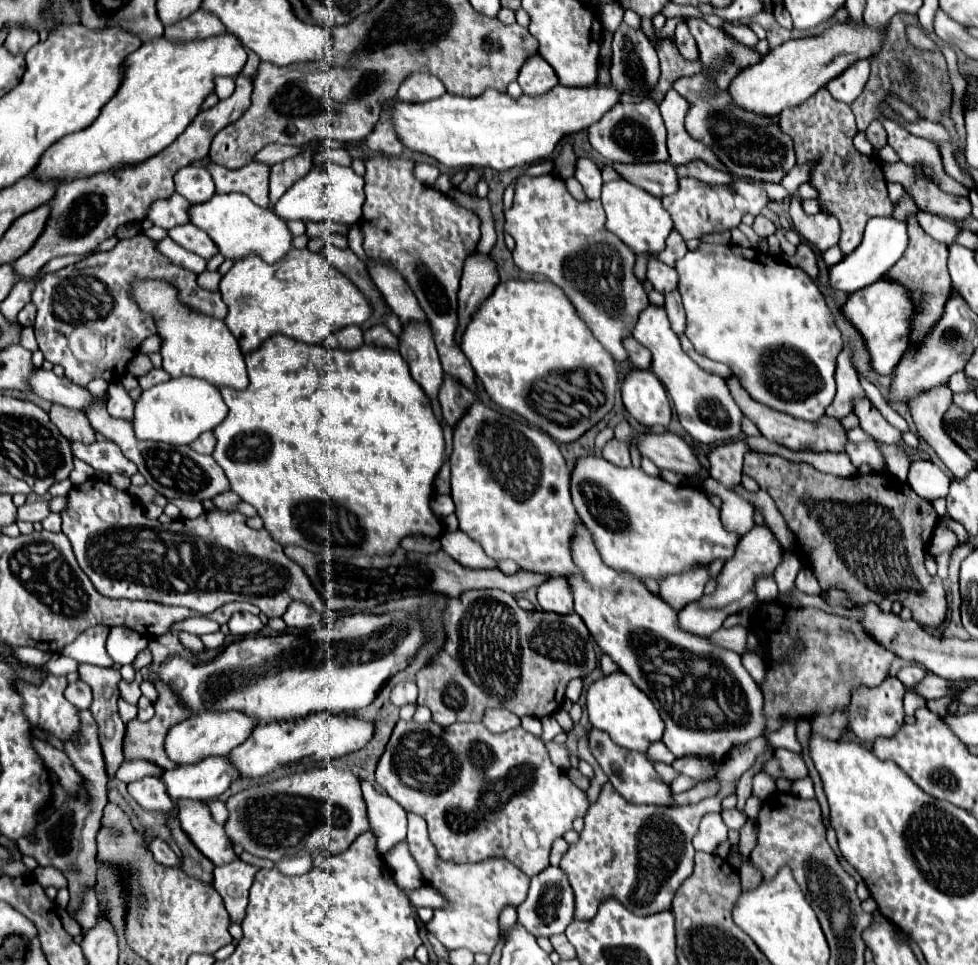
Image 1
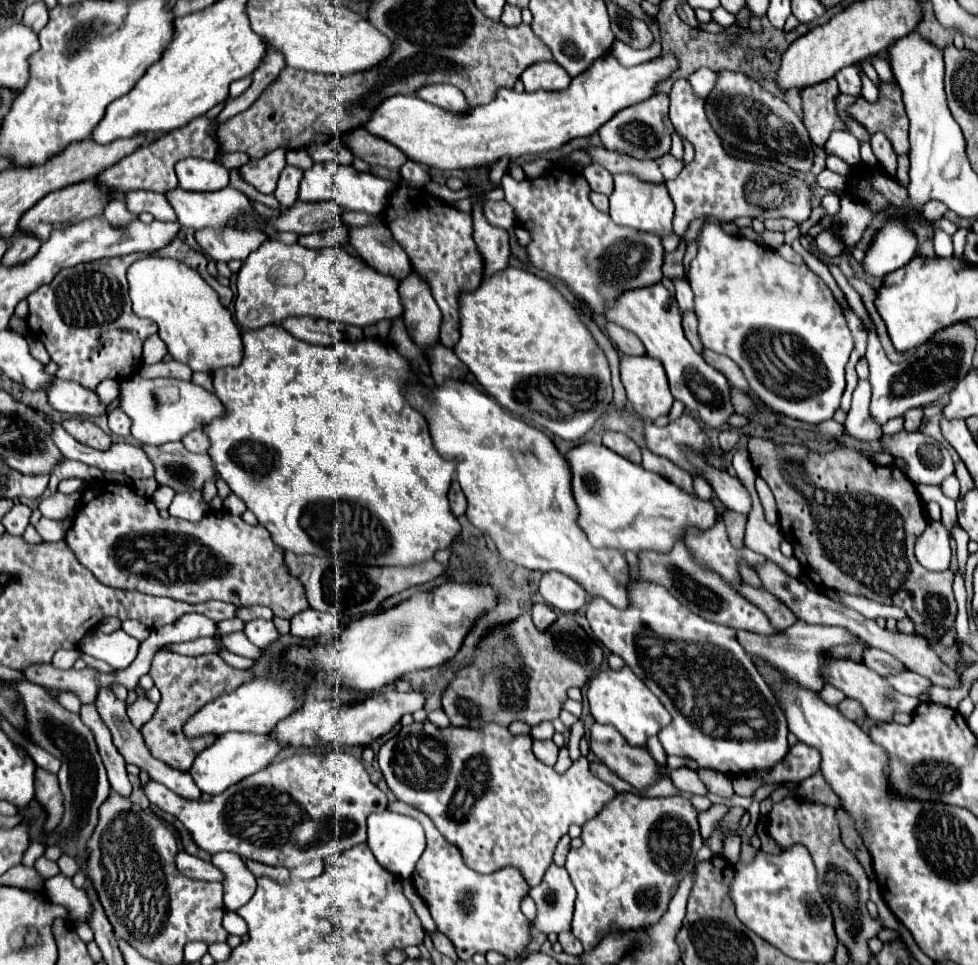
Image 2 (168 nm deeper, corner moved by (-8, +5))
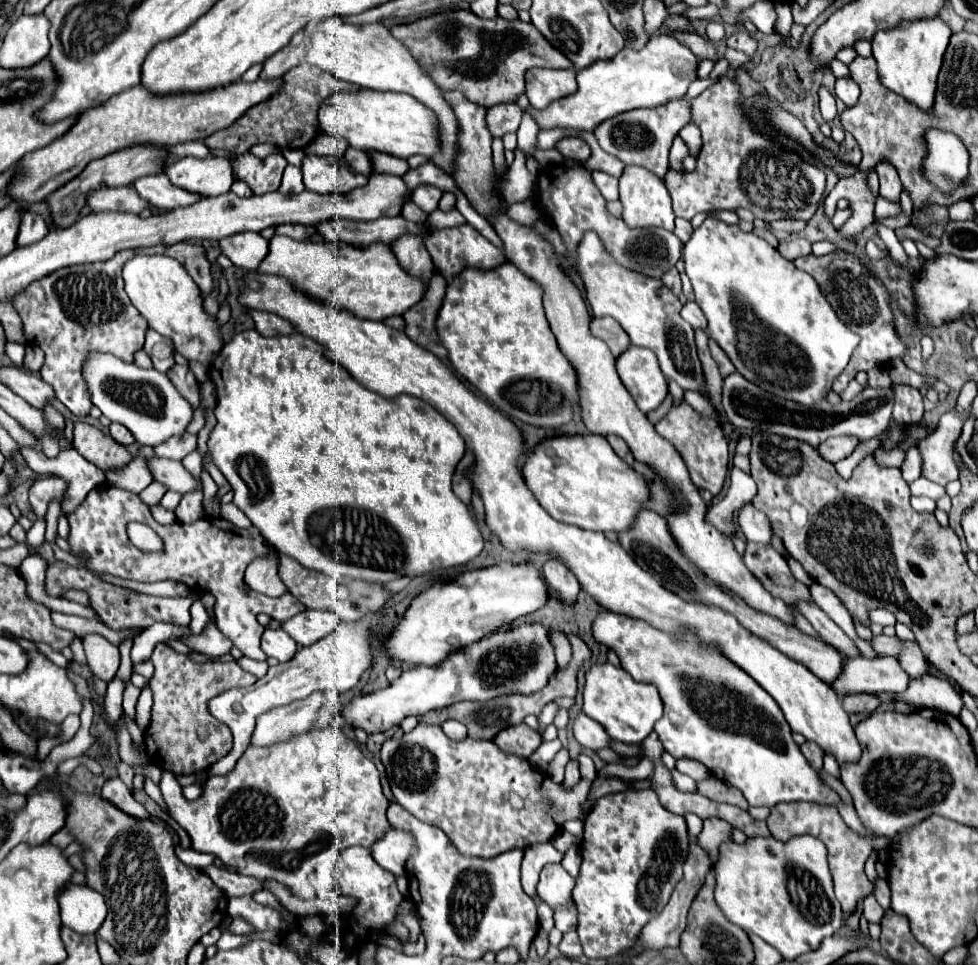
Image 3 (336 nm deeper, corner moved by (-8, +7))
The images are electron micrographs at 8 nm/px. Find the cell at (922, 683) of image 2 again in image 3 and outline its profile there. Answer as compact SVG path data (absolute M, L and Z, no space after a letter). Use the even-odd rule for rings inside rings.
M859 657L845 659L843 675L833 683L833 689L841 695L855 693L903 693L909 685L909 675L899 667L895 657Z

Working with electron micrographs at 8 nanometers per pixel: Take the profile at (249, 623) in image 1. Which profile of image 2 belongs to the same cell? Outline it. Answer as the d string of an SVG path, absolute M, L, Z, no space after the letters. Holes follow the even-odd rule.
M263 619L245 623L245 635L259 649L267 649L269 645L273 645L279 639L279 631L275 629L273 621L263 621Z

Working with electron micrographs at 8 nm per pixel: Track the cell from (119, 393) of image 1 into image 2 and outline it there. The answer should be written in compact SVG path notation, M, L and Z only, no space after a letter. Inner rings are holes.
M113 409L109 413L109 429L119 435L119 437L129 437L131 435L131 421L127 421L125 413L119 413L119 409Z

